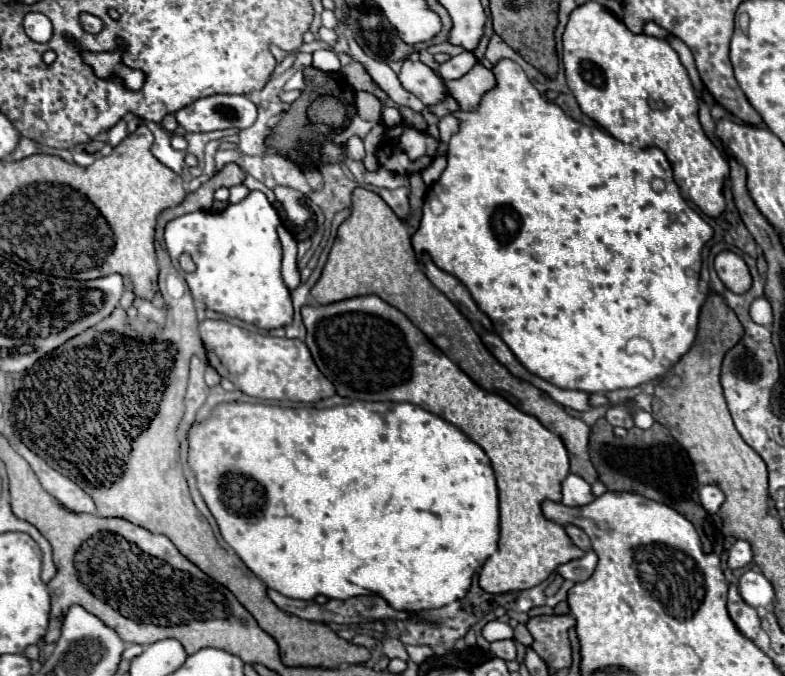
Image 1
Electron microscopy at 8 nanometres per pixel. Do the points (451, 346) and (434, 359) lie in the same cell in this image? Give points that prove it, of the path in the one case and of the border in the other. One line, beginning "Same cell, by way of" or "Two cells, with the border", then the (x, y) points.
Two cells, with the border (383, 299), (386, 303), (402, 311), (448, 359), (455, 362), (472, 381), (475, 381), (476, 385), (482, 387), (484, 391), (501, 395), (508, 403)

